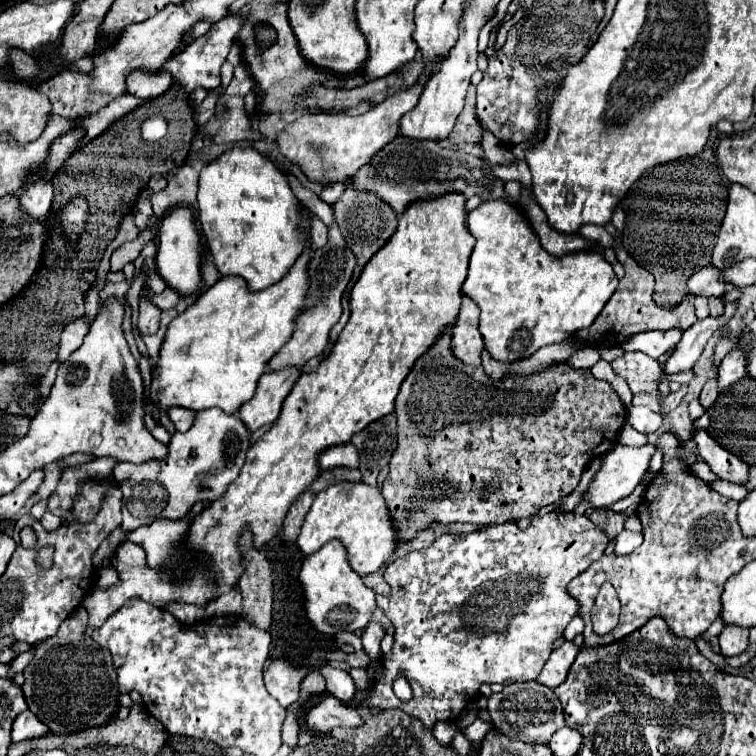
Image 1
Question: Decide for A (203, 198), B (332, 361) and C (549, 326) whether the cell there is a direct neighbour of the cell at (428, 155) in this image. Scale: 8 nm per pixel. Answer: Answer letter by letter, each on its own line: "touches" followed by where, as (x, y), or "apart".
A: apart
B: touches (434, 197)
C: touches (496, 198)

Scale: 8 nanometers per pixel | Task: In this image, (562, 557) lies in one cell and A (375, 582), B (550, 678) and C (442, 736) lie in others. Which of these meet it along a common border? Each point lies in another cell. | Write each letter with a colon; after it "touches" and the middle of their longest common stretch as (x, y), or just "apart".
A: touches (387, 583)
B: touches (544, 664)
C: touches (443, 720)

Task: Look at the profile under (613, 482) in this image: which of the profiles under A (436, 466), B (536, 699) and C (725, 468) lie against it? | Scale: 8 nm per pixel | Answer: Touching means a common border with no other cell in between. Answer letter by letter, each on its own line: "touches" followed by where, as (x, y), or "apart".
A: touches (610, 449)
B: apart
C: apart

